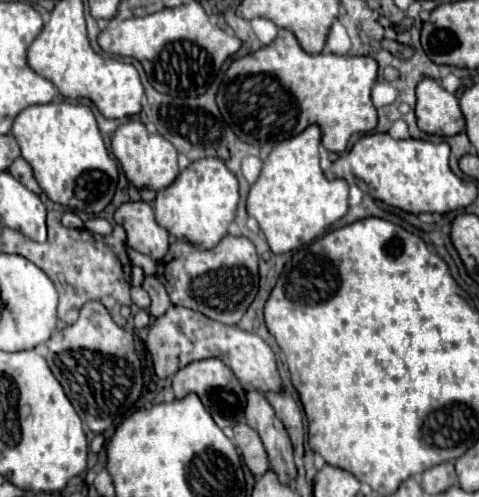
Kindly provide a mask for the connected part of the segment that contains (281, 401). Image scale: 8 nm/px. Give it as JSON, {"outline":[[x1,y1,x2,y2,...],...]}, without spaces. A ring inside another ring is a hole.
{"outline":[[286,392,282,394,266,394,268,402,272,404,276,416,282,420,282,424,286,426,292,444,296,448,296,456,304,456,304,424,302,424,302,412,298,408,298,404,292,400,292,396,288,396]]}

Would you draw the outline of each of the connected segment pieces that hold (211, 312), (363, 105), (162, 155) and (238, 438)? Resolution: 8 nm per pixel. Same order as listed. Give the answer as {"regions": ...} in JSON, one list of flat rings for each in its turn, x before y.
{"regions":[[[226,234,212,250,200,250,190,242,174,242,162,262,158,262,158,280,166,286,176,306,192,308,204,316,228,326,236,326,258,294,258,254,246,236]],[[280,30,276,40,270,46,264,46,244,58,238,58,228,68,228,76,224,78,218,90,218,106,228,122,228,126,236,132,236,136,252,146,264,146,270,140,274,144,298,136,310,124,318,124,322,128,322,144,330,152,344,152,348,140,356,132,370,132,378,124,378,114,372,104,370,92,376,84,378,62,370,56,336,56,336,54,308,54,298,44,296,36,288,30]],[[130,120,116,128,112,134,112,154,122,164,122,170,126,178,138,188,150,188,150,190,162,190,168,184,172,184,178,176,178,160,176,160,176,148,160,134,150,134,142,122]],[[236,424,232,440,234,440,236,448,240,450,250,472,256,478,260,478,270,468,270,462,268,462,268,456,266,456,266,450,262,446,260,436,248,424]]]}

